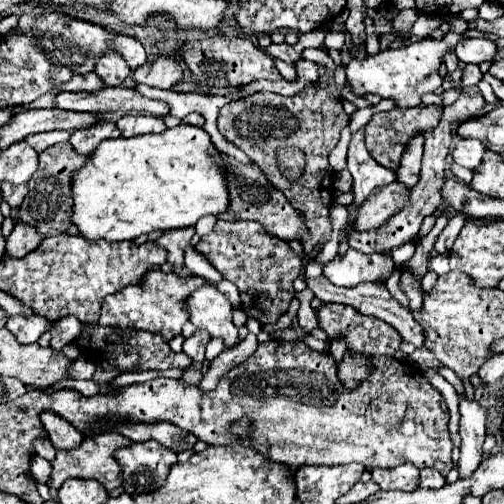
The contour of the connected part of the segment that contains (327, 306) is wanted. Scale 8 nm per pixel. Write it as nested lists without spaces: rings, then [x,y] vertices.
[[[323,303],[317,309],[317,319],[319,319],[319,327],[329,335],[329,341],[333,339],[343,339],[347,343],[347,347],[355,353],[361,355],[387,355],[393,357],[399,351],[401,345],[401,335],[395,327],[391,327],[389,323],[371,317],[371,315],[363,315],[359,313],[355,307],[349,305],[341,305],[341,303]]]

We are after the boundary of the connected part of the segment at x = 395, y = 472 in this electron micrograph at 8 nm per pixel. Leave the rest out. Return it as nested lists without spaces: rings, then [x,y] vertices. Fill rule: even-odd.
[[[403,463],[391,469],[369,469],[373,481],[381,489],[403,489],[403,491],[413,491],[419,481],[419,469],[413,463]]]

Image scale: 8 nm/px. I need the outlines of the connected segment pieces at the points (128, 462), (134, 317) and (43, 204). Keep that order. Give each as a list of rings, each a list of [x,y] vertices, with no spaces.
[[[131,443],[115,453],[123,469],[123,489],[129,495],[153,493],[165,485],[171,467],[177,463],[177,453],[155,443]]]
[[[151,271],[143,285],[131,285],[123,291],[109,295],[103,299],[101,307],[101,319],[99,325],[111,325],[121,329],[143,329],[161,333],[165,341],[171,341],[173,337],[181,335],[181,327],[189,321],[189,309],[187,309],[187,297],[199,289],[205,283],[203,277],[179,277],[177,273],[165,273],[165,271]]]
[[[59,143],[55,147],[45,149],[39,153],[39,169],[29,179],[27,187],[29,193],[19,209],[19,221],[25,221],[33,227],[37,227],[43,235],[61,235],[65,233],[73,223],[73,175],[77,169],[81,169],[87,163],[89,155],[81,155],[73,149],[71,143]]]

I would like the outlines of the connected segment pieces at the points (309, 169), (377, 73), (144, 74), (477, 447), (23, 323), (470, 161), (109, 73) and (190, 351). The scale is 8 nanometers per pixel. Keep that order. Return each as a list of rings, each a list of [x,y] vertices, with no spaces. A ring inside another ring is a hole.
[[[307,85],[301,93],[293,97],[283,97],[279,93],[251,95],[225,105],[217,117],[217,127],[221,135],[235,147],[245,151],[251,157],[251,161],[255,161],[261,167],[267,181],[275,189],[279,189],[297,211],[303,211],[305,223],[311,231],[311,235],[307,235],[307,239],[303,239],[301,243],[307,255],[315,253],[317,243],[321,239],[327,241],[331,235],[329,207],[335,195],[335,187],[333,169],[329,165],[329,153],[337,147],[341,129],[347,125],[349,115],[343,111],[341,101],[319,85]],[[281,147],[295,147],[305,153],[305,167],[299,181],[289,181],[283,175],[277,161],[277,149]]]
[[[447,31],[443,35],[443,39],[427,37],[423,41],[411,43],[403,49],[387,49],[387,51],[381,51],[377,55],[369,55],[365,61],[353,59],[345,67],[347,81],[357,95],[375,93],[381,99],[393,99],[399,109],[417,107],[423,103],[421,97],[425,93],[435,93],[441,87],[441,83],[443,83],[443,77],[441,77],[443,57],[445,57],[445,53],[449,53],[449,49],[453,49],[463,39],[467,39],[463,33]]]
[[[157,57],[157,61],[151,65],[143,65],[135,69],[133,81],[135,83],[145,83],[149,87],[159,87],[159,89],[171,89],[175,83],[179,83],[183,77],[183,69],[175,59],[165,59]]]
[[[459,395],[459,435],[461,435],[461,457],[459,457],[459,477],[471,475],[471,471],[481,463],[481,445],[485,441],[485,417],[487,411],[479,401]]]
[[[37,315],[9,317],[5,327],[19,339],[19,343],[35,343],[45,331],[49,331],[51,321],[37,317]]]
[[[459,139],[453,149],[453,161],[467,169],[475,169],[481,165],[485,153],[487,147],[479,139]]]
[[[107,49],[103,53],[103,57],[97,61],[95,73],[99,73],[99,77],[105,81],[105,85],[117,87],[117,85],[121,85],[127,79],[127,75],[131,73],[131,69],[127,67],[125,59],[117,51]]]
[[[195,331],[189,339],[185,339],[183,343],[183,351],[193,359],[193,361],[203,361],[205,359],[205,345],[211,337],[207,335],[207,331]]]

